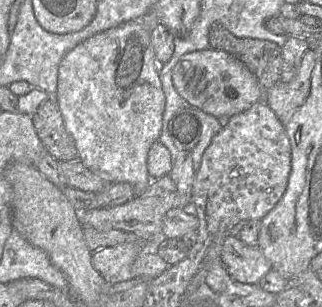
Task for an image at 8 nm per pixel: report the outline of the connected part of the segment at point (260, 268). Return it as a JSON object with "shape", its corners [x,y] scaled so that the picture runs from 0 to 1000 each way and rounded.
{"shape":[[[720,759],[696,775],[686,847],[727,915],[764,925],[801,925],[845,876],[801,801],[770,801]]]}

